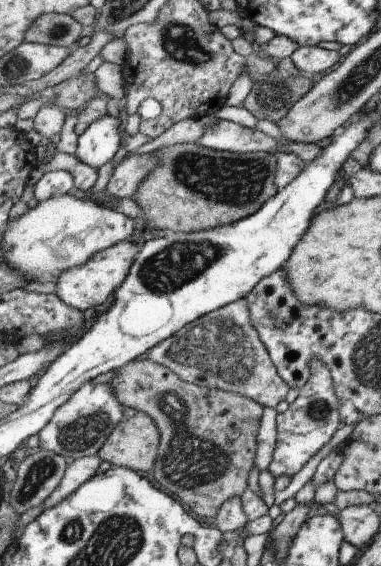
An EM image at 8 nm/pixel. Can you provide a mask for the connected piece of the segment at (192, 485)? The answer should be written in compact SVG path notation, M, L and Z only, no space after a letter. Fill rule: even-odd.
M148 357L129 362L128 365L124 365L116 371L117 375L109 384L113 386L113 392L115 393L118 402L121 402L123 406L147 412L155 420L161 430L161 445L159 446L157 462L153 468L153 477L169 495L174 494L174 496L178 496L184 504L187 504L191 508L192 512L195 512L198 516L202 516L202 518L213 521L220 508L228 502L229 498L240 496L240 494L244 494L245 490L248 489L248 474L250 474L250 470L254 468L254 458L256 458L256 450L258 450L256 436L258 436L258 428L260 428L260 424L262 424L264 406L259 402L256 402L254 399L237 395L230 391L211 389L208 387L201 387L194 383L189 383L185 379L180 378L172 369L169 369L163 364L158 364Z

